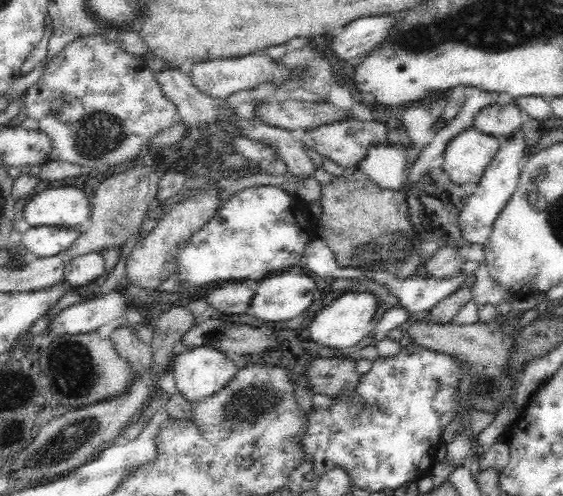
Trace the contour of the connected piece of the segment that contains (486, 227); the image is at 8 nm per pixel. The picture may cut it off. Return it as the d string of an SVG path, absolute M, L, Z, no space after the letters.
M519 130L516 134L500 139L500 141L500 148L488 168L486 168L476 192L466 199L458 216L458 229L460 229L462 239L466 240L470 245L480 245L482 248L489 241L494 221L507 205L510 197L518 190L521 168L527 157L524 152L524 139L522 139Z

